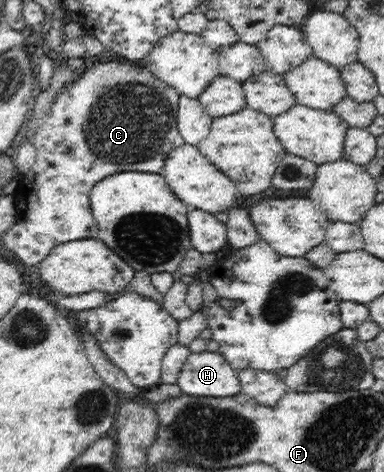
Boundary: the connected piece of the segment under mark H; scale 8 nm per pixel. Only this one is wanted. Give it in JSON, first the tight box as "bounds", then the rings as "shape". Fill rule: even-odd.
{"bounds":[177,350,242,397],"shape":[[[206,350],[188,355],[177,385],[187,396],[231,397],[242,389],[230,363],[219,352]]]}

